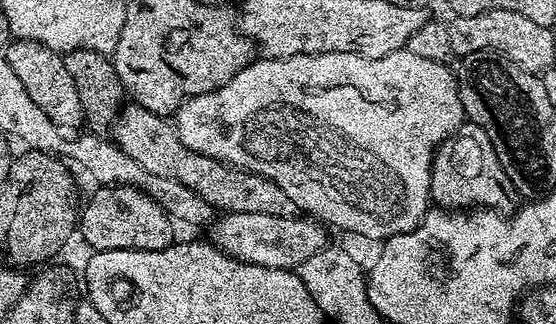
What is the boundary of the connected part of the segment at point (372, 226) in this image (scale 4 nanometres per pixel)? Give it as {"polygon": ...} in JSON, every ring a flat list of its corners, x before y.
{"polygon":[[409,51,394,52,385,58,369,58,366,54,358,52,334,52,333,54,317,54,316,56,290,56,289,58,255,58,250,64,241,69,236,76,229,82,225,82,225,86,221,86,217,90,213,90,209,94,197,94,193,98,189,98,180,106,173,114,173,123,175,131,179,133,181,142,185,142,185,146,189,146,189,150,193,150,197,154,205,154,209,158,215,158,226,164,231,164,234,168,241,168,244,172,256,172,259,176,264,176,266,180,271,180,277,186,281,186,281,190,285,190,285,194,289,194,289,198,293,198,293,202,299,207,300,213,306,214,308,217,314,218,324,225,330,226,332,229,340,228,343,232,352,232,355,236,364,236,367,240,376,240,382,242,388,240,390,236,397,234,405,234,409,230,413,230,423,221,423,216,429,211,431,199,431,163,439,150,440,144,444,140,451,139,456,132,459,131,461,125,465,123,463,115,463,107,461,106,461,98,459,97,459,82,454,71,447,69,448,65,433,58,421,58,421,54,413,54]]}

